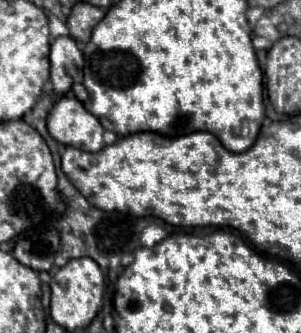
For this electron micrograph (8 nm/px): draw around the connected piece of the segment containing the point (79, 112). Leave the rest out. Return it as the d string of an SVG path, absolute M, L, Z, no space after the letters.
M63 95L55 101L47 115L47 129L53 139L63 145L99 151L105 147L103 127L95 115L91 115L83 103L73 95Z

